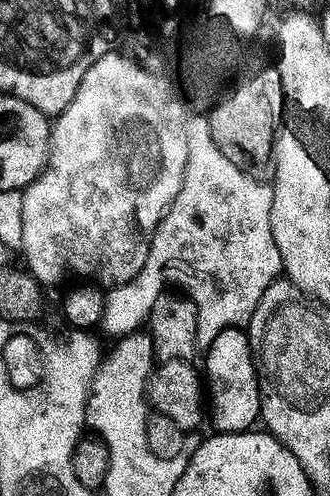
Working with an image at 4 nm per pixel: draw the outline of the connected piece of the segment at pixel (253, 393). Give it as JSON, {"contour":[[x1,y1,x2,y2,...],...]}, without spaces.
{"contour":[[228,326,204,354,203,378,207,383,207,414,210,419,213,417,212,429,222,434,245,433,261,416,261,384,257,380,257,365,253,362,248,333]]}

